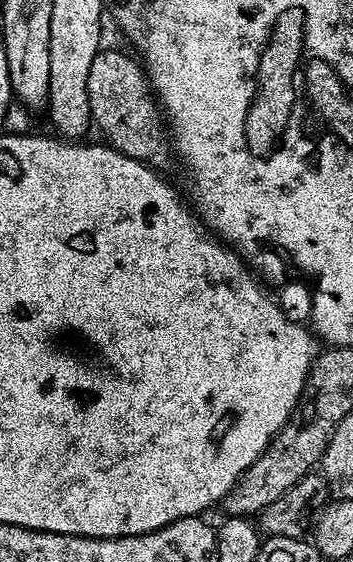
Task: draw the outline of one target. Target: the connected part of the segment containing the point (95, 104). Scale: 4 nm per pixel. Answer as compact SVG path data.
M108 48L101 49L97 54L88 86L91 125L96 130L100 129L108 137L105 138L107 145L113 146L118 152L146 162L153 168L161 168L174 158L169 135L160 131L162 110L143 65L131 53L128 54Z

